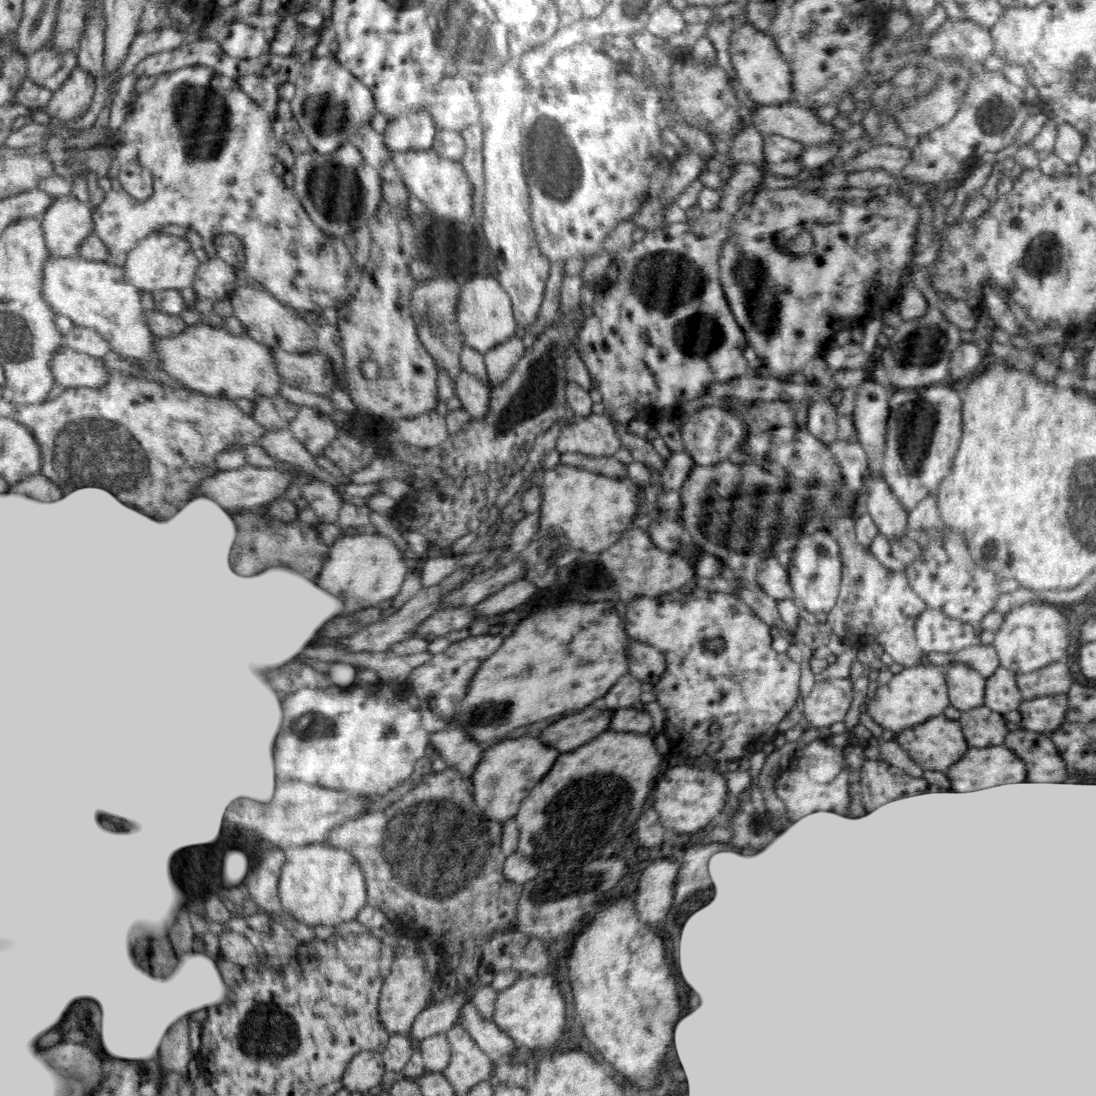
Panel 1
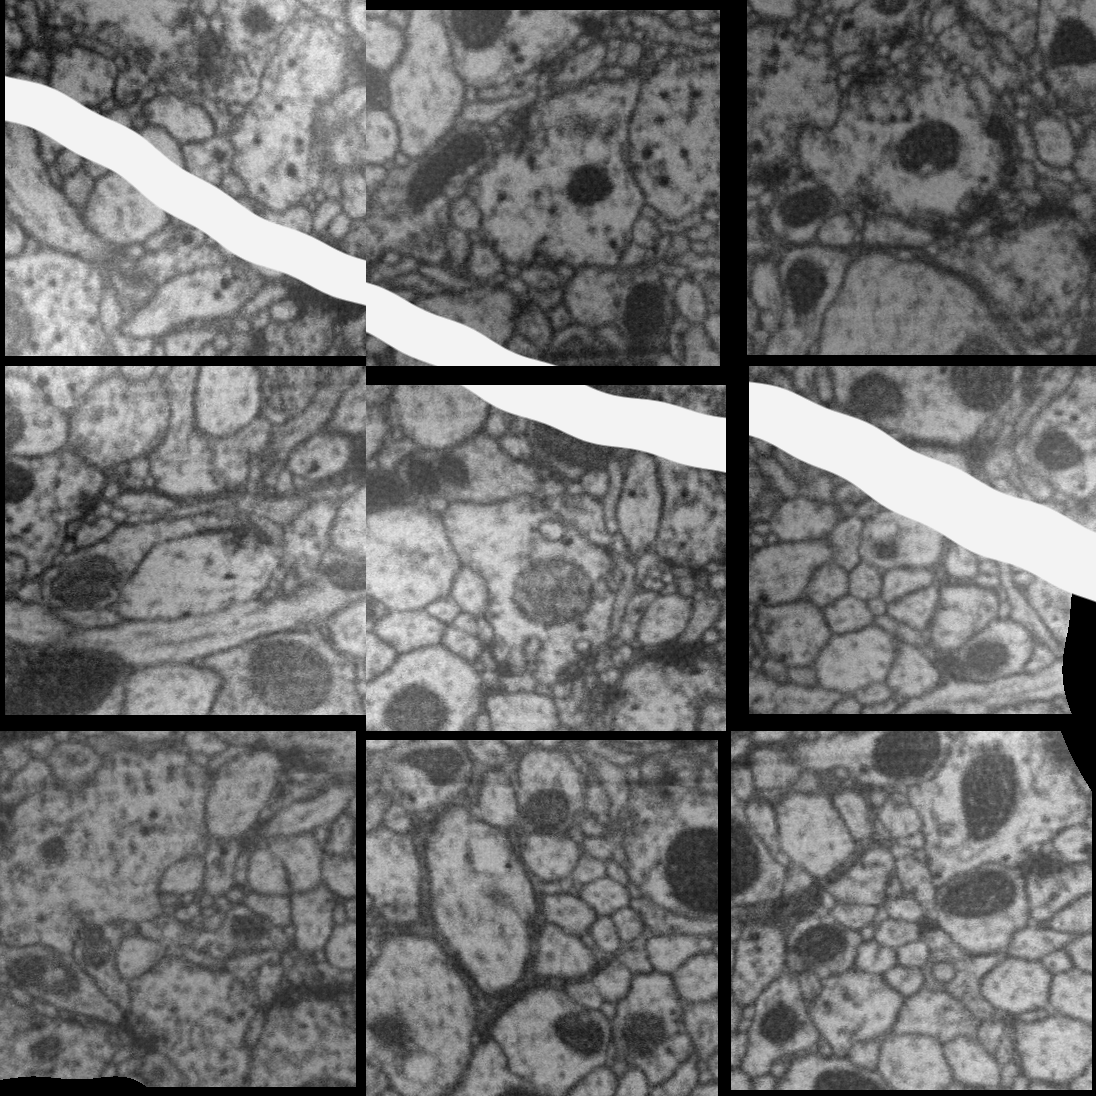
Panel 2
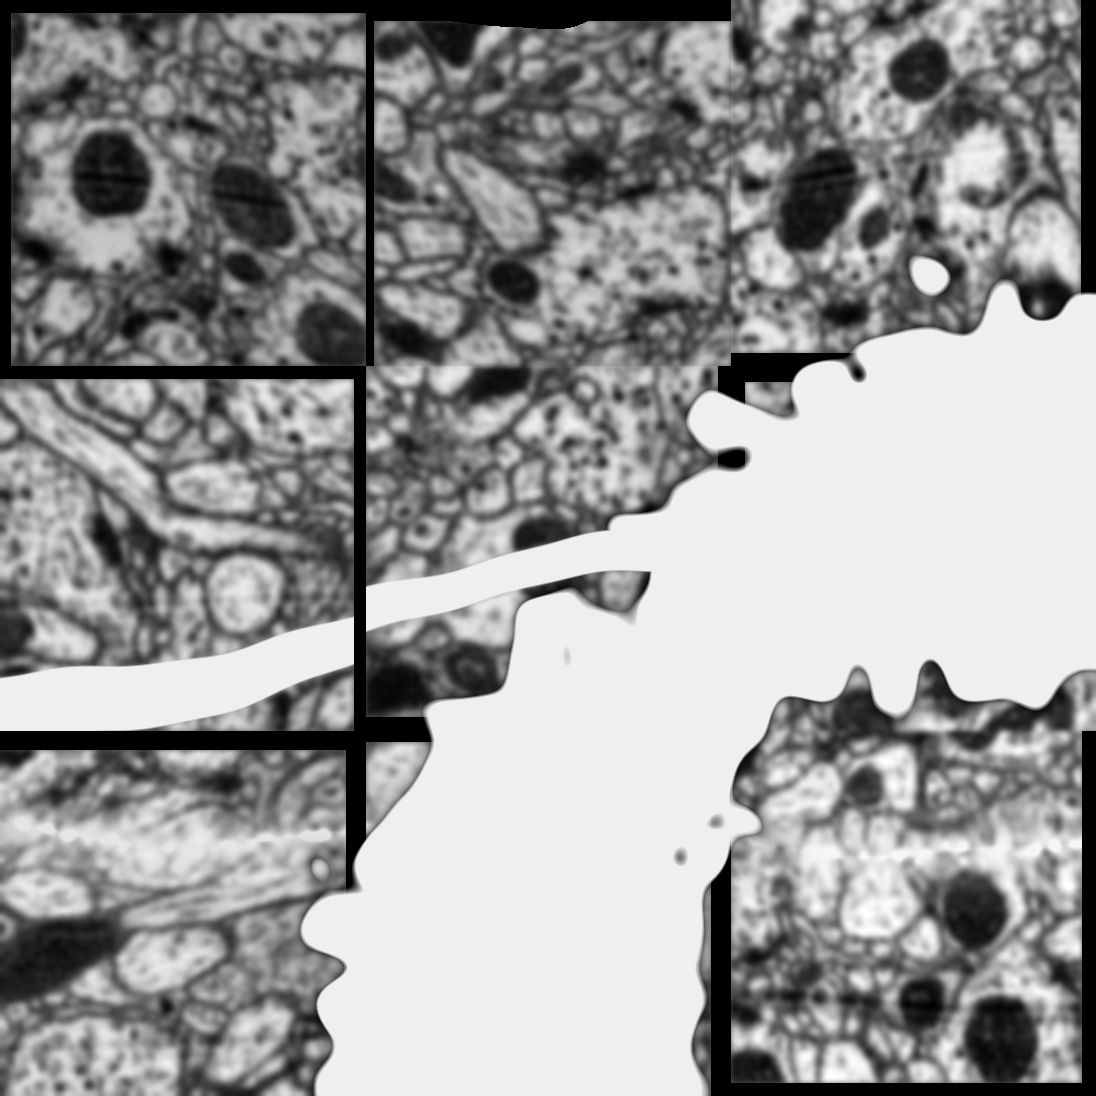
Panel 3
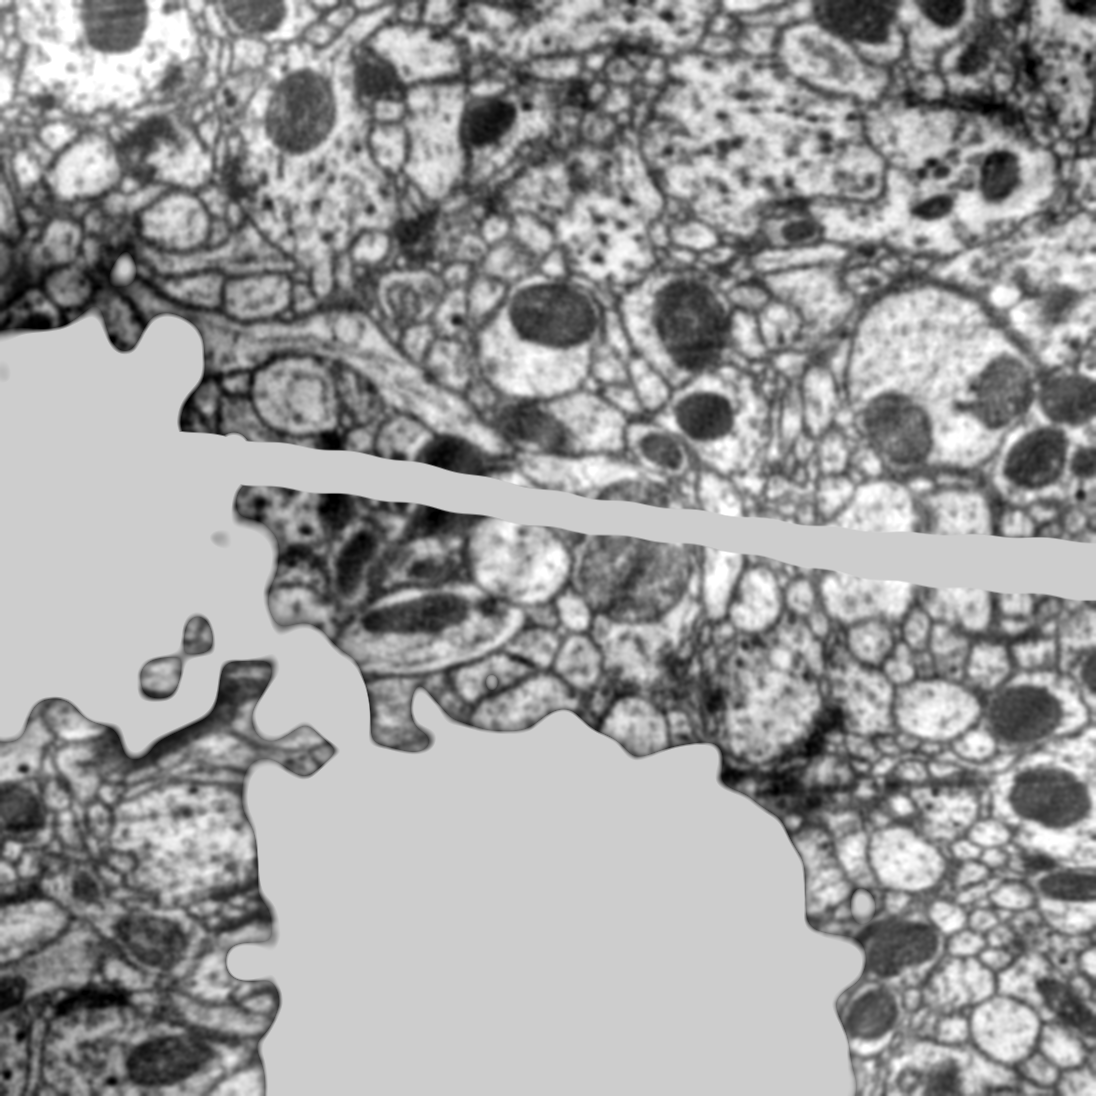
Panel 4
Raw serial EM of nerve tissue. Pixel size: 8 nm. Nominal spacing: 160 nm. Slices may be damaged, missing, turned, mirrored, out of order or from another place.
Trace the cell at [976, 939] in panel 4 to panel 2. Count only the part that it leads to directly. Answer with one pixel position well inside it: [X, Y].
[872, 956]

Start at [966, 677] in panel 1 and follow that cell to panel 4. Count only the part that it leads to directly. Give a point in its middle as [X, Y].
[871, 644]

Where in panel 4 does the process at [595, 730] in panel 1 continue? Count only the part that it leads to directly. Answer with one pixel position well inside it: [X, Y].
[539, 646]

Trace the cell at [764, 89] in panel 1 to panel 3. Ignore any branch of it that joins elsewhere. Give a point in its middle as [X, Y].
[740, 188]

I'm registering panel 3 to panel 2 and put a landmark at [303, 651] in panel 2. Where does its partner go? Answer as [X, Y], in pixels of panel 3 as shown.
[292, 921]

